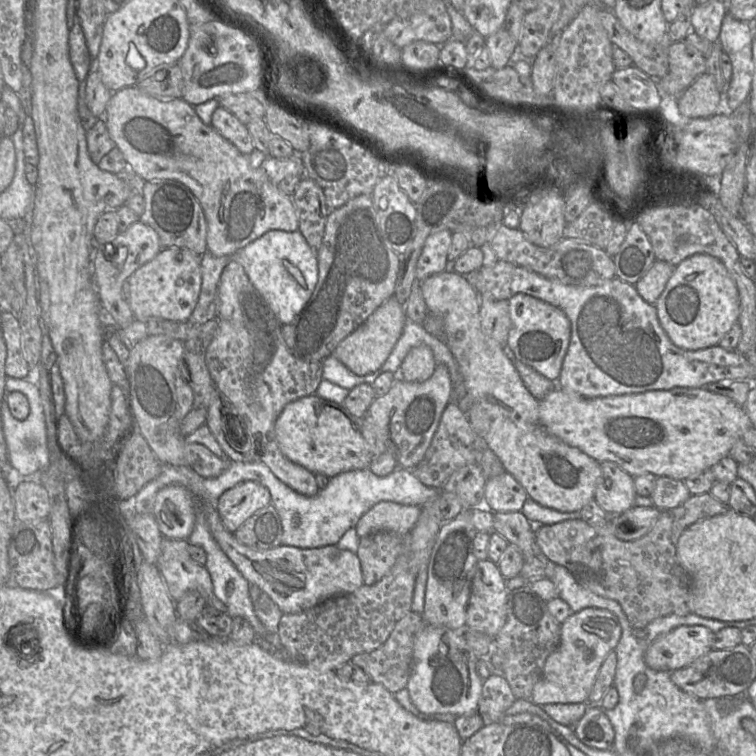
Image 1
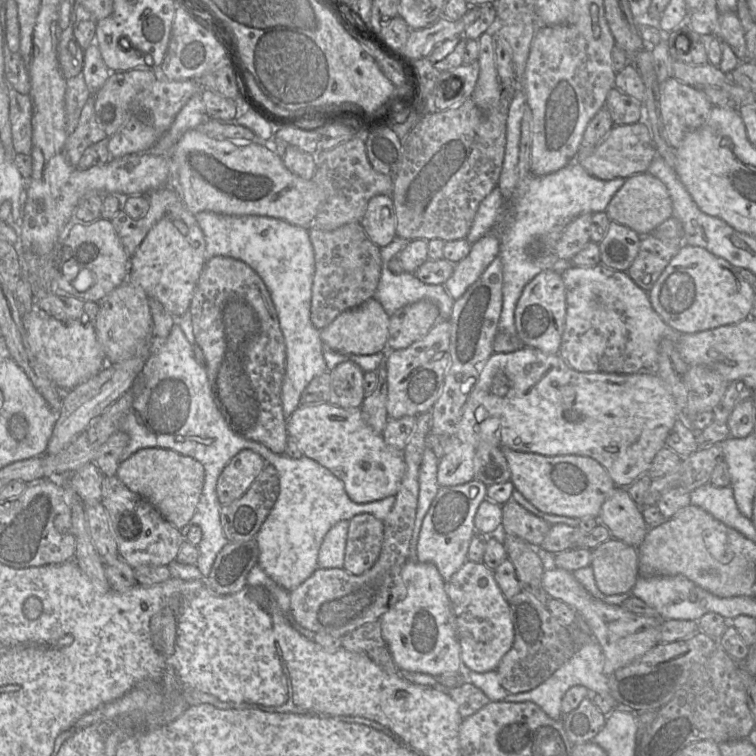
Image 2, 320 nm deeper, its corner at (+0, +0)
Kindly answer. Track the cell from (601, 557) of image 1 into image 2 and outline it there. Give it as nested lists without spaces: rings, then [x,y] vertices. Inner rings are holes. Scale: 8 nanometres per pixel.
[[[513,499],[502,505],[501,530],[497,534],[502,540],[503,534],[516,536],[535,548],[549,532],[551,525],[532,514]]]

